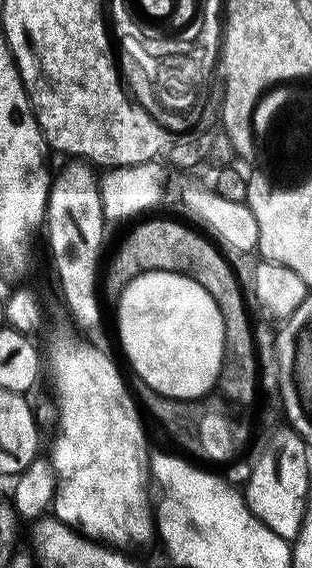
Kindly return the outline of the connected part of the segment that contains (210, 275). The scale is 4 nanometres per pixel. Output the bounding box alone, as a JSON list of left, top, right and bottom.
[105,220,260,393]

